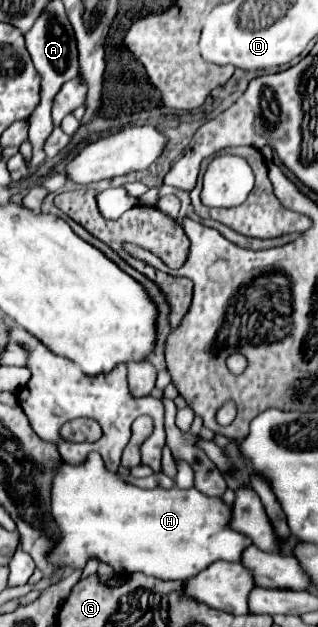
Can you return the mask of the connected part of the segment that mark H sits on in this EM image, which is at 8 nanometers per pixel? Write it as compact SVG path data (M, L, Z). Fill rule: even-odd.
M89 452L85 462L67 464L61 460L61 468L51 482L51 516L61 532L57 546L49 552L49 564L61 570L83 570L89 560L109 564L115 572L143 572L161 580L185 580L205 570L205 566L225 560L239 562L241 550L249 546L249 538L229 530L229 506L221 498L209 498L195 488L155 488L143 490L129 482L123 482L117 474L107 472L103 458L97 452Z

